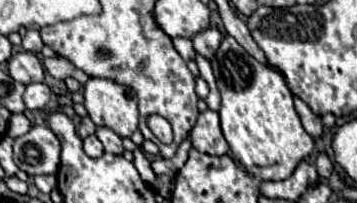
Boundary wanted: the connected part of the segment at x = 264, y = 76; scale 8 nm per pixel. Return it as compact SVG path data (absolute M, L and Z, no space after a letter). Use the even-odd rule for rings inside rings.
M225 36L213 62L213 74L217 78L217 86L221 92L221 128L225 134L225 140L231 148L231 156L235 162L239 162L249 174L253 174L259 180L285 180L293 174L297 164L305 160L315 150L315 140L303 130L301 120L293 106L291 90L287 88L285 80L269 70L267 66L259 64L251 54L245 52L243 46L237 44L233 36Z

